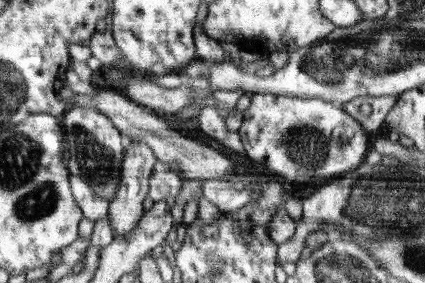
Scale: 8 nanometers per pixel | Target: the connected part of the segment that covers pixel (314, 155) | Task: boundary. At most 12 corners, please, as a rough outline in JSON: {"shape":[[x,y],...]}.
{"shape":[[253,93],[237,132],[287,182],[338,178],[367,132],[321,99]]}

